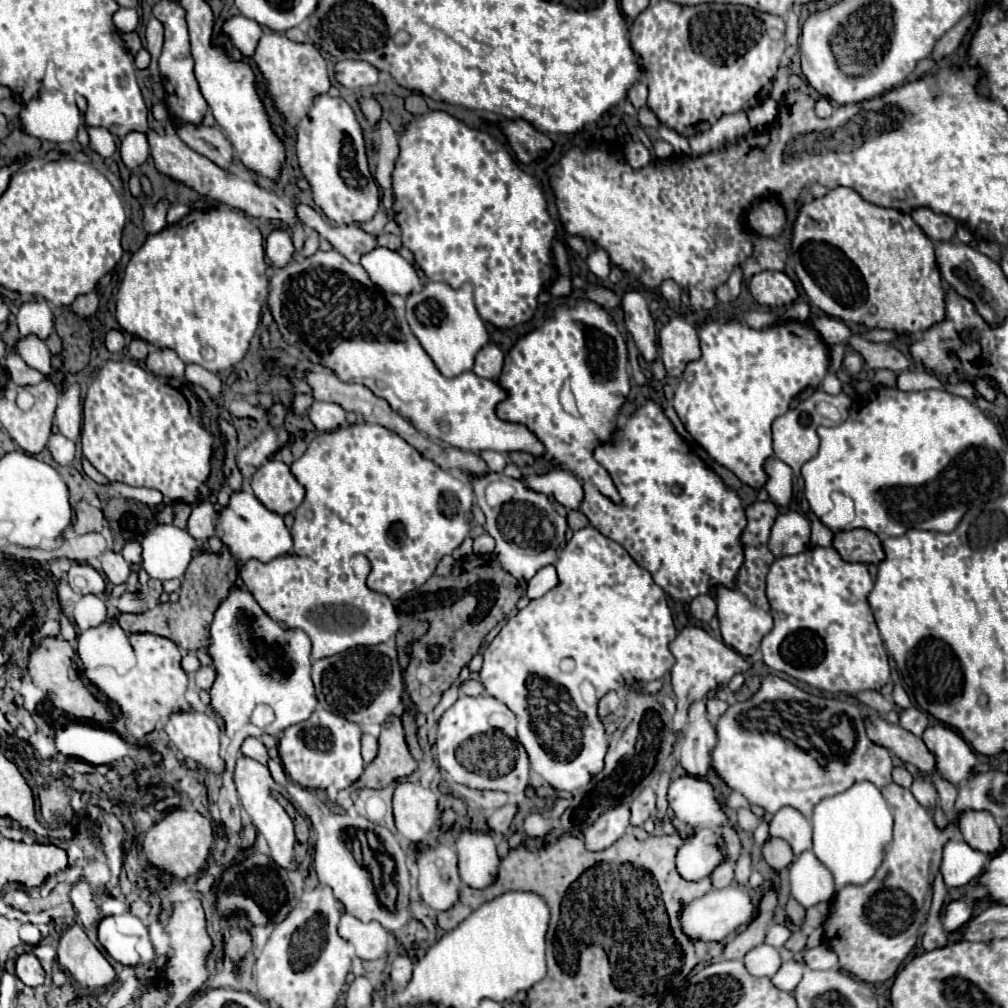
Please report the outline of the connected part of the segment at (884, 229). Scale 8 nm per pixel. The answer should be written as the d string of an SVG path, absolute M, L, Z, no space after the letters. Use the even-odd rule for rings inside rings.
M839 186L829 190L823 198L815 198L801 206L793 222L791 254L797 278L809 300L833 318L865 324L867 328L885 328L911 334L923 332L945 318L945 290L937 264L933 264L933 242L909 214L871 204L851 188ZM871 308L877 310L873 316L869 314Z

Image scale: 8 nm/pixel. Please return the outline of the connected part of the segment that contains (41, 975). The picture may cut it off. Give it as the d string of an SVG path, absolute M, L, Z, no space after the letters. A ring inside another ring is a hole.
M21 954L17 958L17 978L25 984L25 986L41 986L45 980L45 972L39 964L39 960L33 954Z

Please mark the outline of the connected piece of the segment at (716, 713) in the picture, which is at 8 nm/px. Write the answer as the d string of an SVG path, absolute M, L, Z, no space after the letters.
M711 698L711 700L707 700L707 710L709 710L711 718L719 718L719 716L723 716L723 714L727 712L727 708L729 708L729 704L723 702L723 700L719 700L719 698Z

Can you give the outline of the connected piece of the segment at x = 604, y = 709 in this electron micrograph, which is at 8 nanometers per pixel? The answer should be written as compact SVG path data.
M607 692L607 694L601 698L601 702L599 702L599 716L605 718L605 716L617 712L619 704L621 704L621 700L619 700L617 692Z

